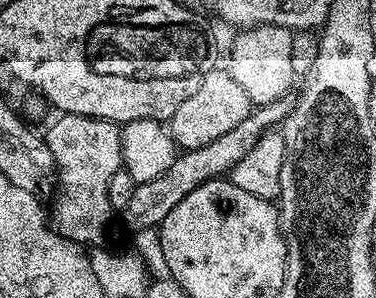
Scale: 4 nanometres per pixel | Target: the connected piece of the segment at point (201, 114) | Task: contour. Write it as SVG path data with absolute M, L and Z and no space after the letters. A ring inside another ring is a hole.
M210 73L203 77L199 89L195 89L195 93L191 93L191 97L187 97L179 109L175 109L173 116L167 120L167 130L178 148L194 151L211 145L211 141L223 137L223 133L231 133L231 129L247 118L254 107L243 85L239 85L233 75Z

